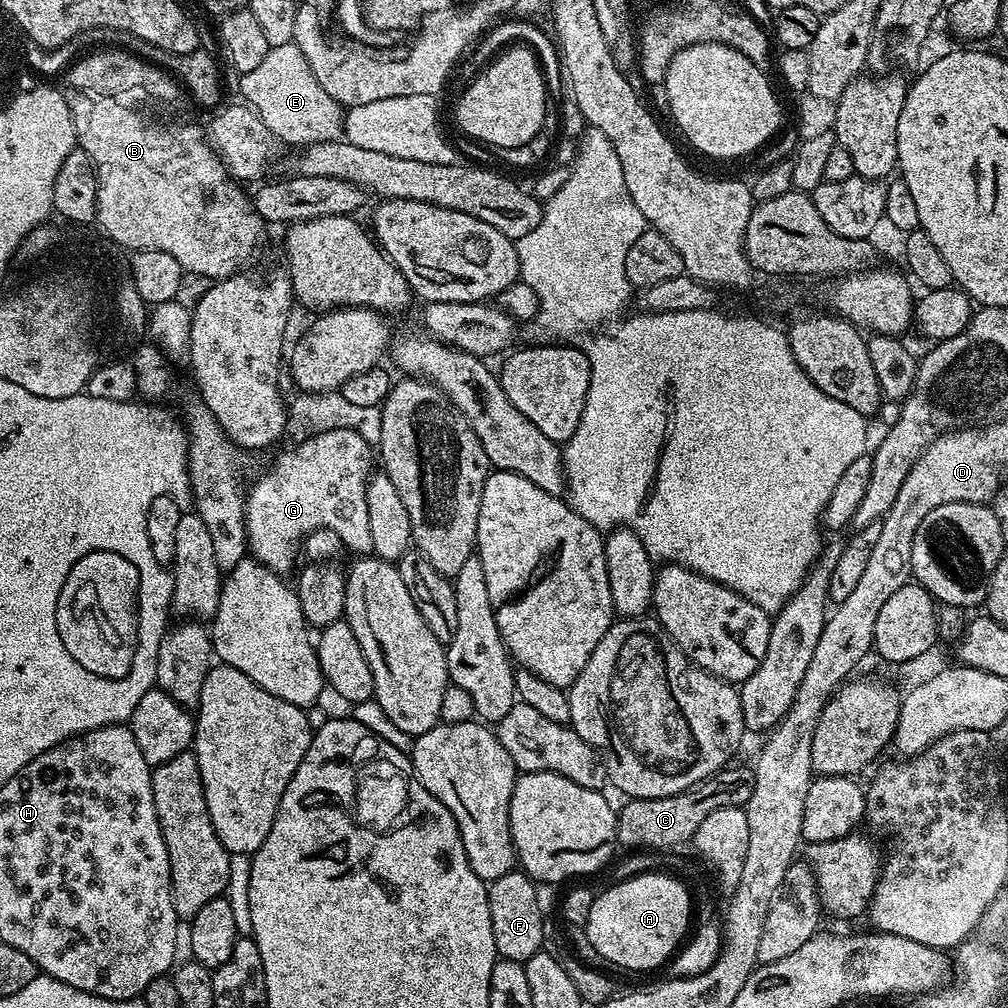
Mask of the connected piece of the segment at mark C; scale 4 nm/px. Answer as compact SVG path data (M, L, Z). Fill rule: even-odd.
M725 767L676 796L629 799L628 805L624 809L621 807L616 817L616 844L625 844L628 850L676 850L679 844L687 845L708 815L723 808L747 805L750 794L754 794L753 769L732 767Z

